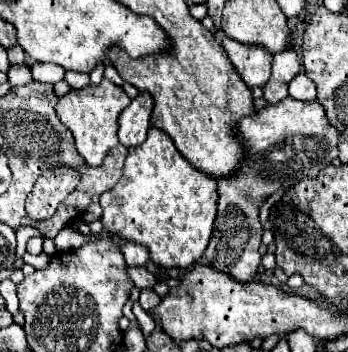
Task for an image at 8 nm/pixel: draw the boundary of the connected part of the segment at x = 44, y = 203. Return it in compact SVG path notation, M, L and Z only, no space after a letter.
M68 168L44 172L36 180L32 192L26 198L26 210L36 220L50 218L56 212L58 204L76 188L78 180L80 180L80 176Z

